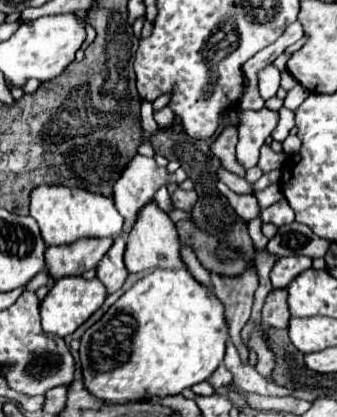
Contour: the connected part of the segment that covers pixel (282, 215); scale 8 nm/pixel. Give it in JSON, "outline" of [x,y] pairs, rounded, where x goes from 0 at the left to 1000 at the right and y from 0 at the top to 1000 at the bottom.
{"outline":[[[849,480],[801,494],[801,499],[783,499],[777,513],[772,513],[777,532],[801,532],[801,537],[819,537],[819,542],[843,542],[843,537],[861,537],[872,532],[872,508],[866,499],[855,494]]]}

